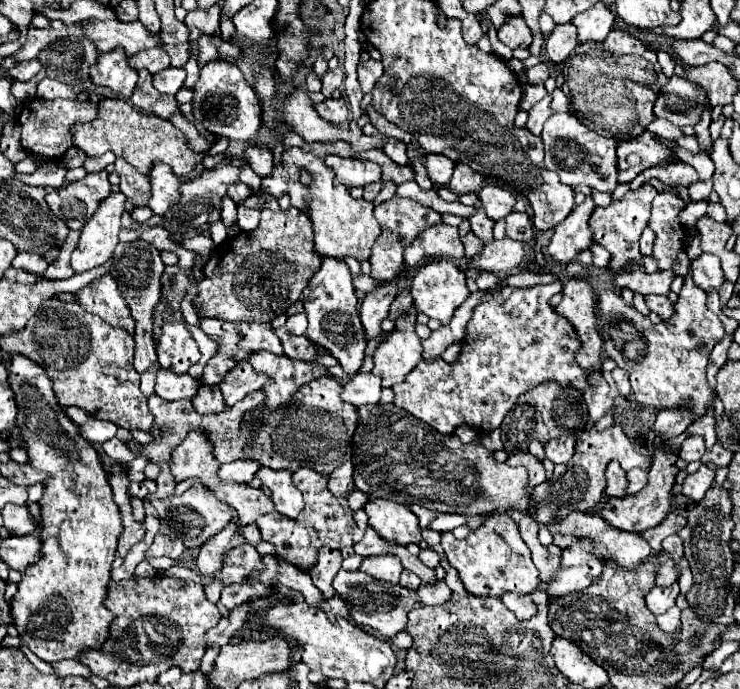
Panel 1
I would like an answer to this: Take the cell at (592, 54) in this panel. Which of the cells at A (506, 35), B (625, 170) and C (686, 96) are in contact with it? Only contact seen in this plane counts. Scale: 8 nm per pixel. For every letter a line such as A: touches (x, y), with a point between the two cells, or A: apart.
A: apart
B: touches (632, 138)
C: touches (658, 97)

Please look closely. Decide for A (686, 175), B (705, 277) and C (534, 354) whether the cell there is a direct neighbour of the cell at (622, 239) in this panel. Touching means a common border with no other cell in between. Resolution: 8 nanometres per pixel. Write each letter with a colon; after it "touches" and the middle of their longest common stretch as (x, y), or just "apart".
A: touches (640, 187)
B: apart
C: apart

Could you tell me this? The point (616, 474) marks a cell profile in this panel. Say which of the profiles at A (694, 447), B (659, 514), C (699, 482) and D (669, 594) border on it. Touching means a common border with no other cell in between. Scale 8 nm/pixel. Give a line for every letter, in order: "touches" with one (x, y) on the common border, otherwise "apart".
A: apart
B: touches (615, 497)
C: apart
D: apart

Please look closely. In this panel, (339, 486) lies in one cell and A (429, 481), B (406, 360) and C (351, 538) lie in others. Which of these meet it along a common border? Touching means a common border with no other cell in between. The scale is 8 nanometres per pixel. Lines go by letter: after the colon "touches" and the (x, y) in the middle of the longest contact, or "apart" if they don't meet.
A: touches (353, 473)
B: apart
C: touches (331, 492)

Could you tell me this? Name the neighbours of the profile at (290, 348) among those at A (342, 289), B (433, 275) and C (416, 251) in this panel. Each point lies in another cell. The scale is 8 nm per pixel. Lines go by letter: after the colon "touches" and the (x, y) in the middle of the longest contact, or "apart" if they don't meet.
A: touches (312, 341)
B: apart
C: apart

